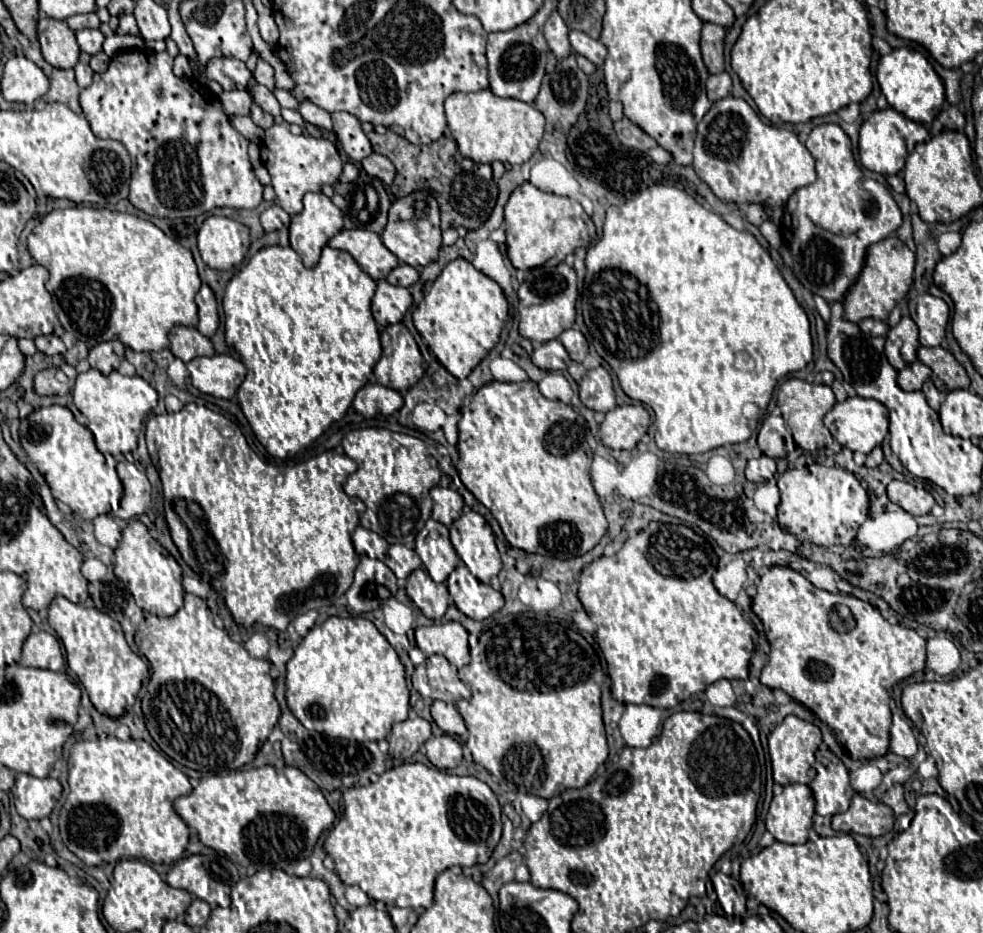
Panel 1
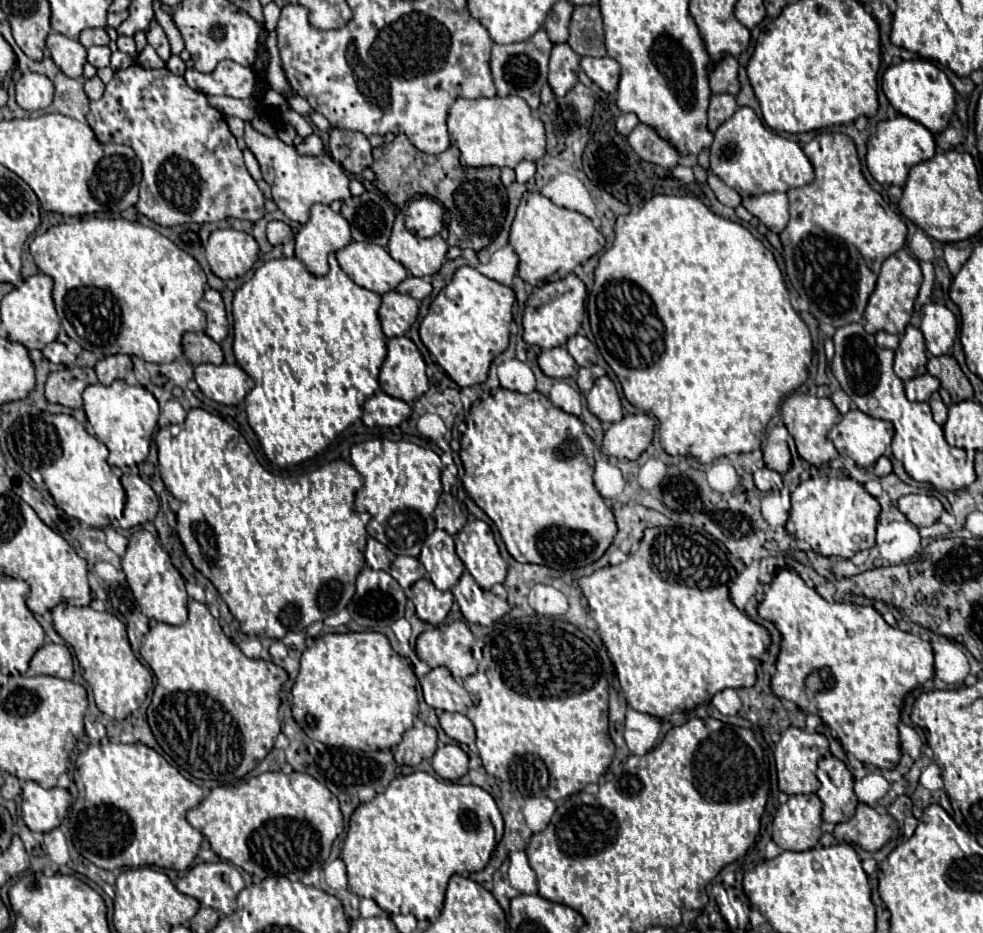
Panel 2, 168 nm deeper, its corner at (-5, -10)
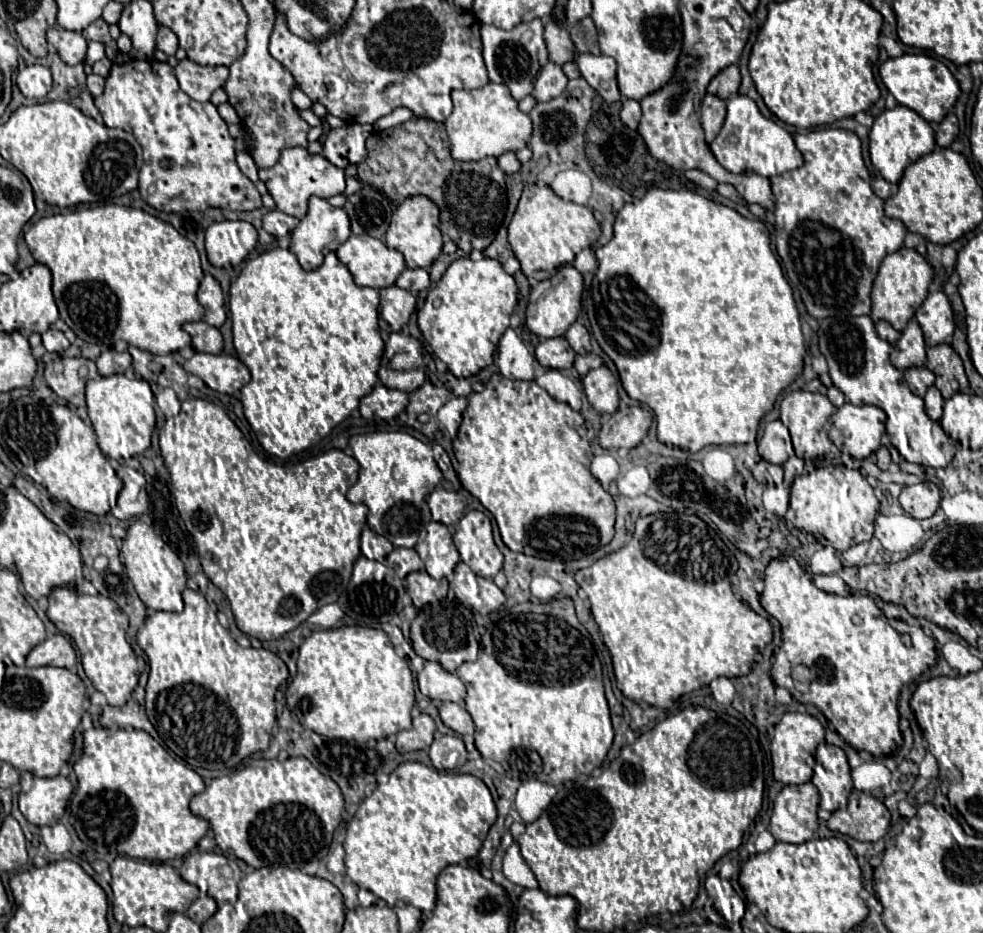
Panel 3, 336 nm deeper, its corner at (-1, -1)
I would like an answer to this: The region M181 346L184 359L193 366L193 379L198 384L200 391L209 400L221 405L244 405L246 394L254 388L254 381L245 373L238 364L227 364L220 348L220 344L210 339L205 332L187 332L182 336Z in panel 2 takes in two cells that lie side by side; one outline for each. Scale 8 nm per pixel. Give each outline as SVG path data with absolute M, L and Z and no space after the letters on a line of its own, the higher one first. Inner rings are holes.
M187 332L182 336L181 346L184 359L196 367L203 363L222 365L225 357L220 344L210 339L205 332Z
M203 363L193 367L193 379L209 400L221 405L244 405L246 394L254 388L254 381L238 364L212 365Z

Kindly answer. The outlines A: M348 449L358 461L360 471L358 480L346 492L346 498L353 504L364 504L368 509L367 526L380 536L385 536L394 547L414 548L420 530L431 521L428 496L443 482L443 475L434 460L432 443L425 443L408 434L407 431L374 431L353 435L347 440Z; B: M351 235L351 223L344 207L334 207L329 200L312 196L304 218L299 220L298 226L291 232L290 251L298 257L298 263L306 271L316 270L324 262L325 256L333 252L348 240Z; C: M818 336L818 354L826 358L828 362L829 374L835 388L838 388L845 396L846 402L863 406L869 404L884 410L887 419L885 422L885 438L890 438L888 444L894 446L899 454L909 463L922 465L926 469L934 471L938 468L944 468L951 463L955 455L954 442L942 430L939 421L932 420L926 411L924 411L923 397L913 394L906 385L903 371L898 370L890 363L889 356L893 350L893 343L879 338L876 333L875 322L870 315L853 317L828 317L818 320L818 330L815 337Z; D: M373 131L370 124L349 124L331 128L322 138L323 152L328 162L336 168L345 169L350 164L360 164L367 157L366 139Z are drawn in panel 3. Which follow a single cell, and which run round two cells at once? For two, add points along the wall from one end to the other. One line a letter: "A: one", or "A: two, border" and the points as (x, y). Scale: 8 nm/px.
A: one
B: one
C: one
D: one

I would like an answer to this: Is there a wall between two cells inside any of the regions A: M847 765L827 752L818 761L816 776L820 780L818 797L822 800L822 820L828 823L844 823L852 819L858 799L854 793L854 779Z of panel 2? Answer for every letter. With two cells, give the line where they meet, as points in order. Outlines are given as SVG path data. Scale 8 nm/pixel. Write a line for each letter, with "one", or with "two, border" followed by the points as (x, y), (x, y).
A: one

